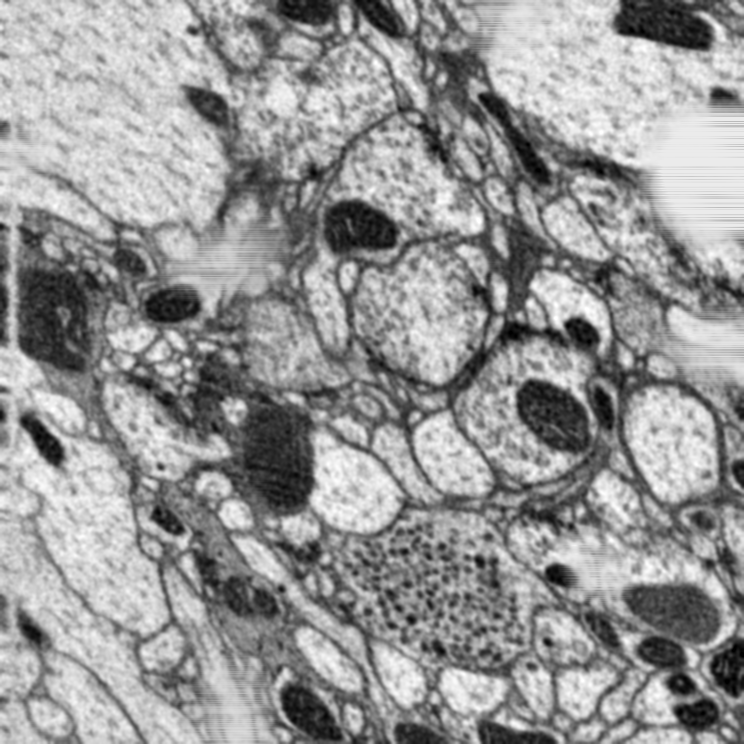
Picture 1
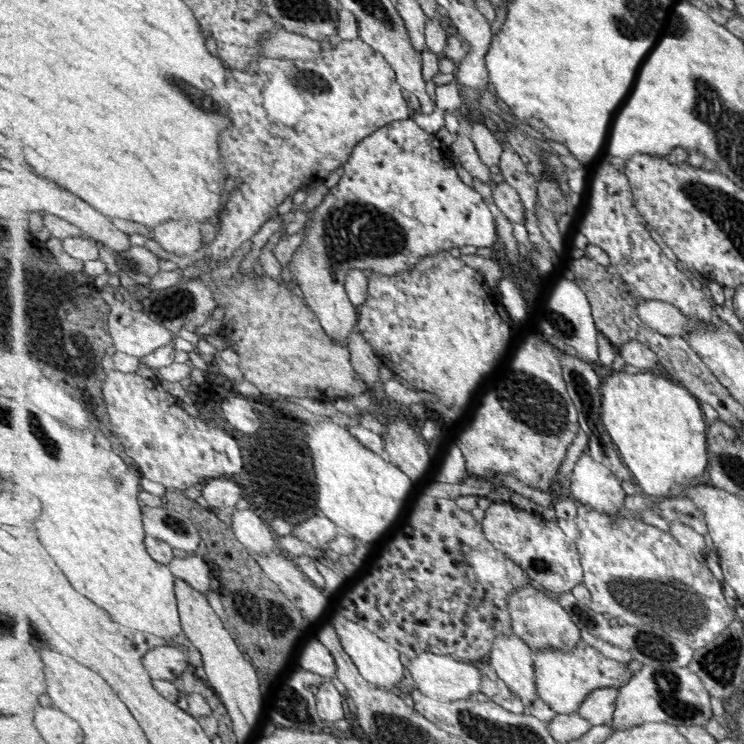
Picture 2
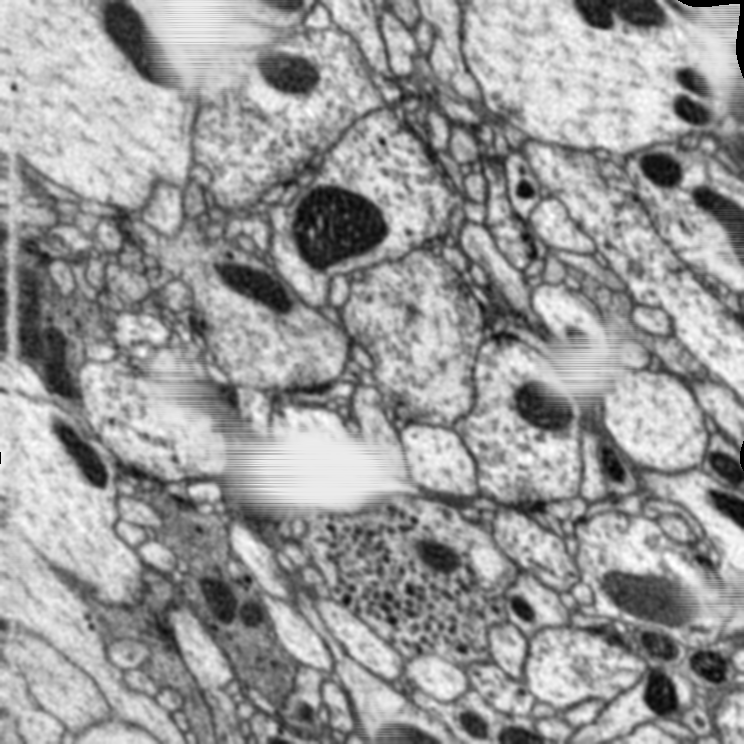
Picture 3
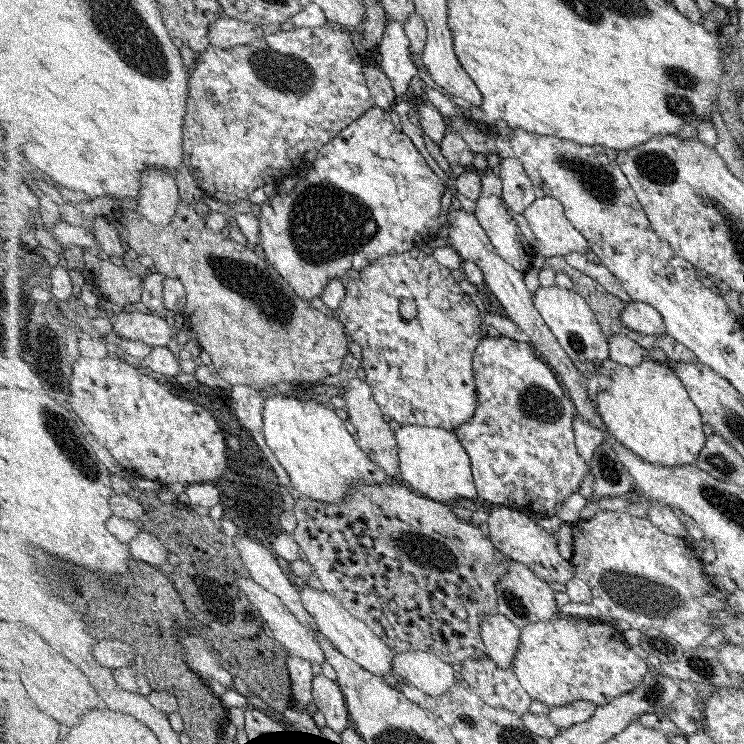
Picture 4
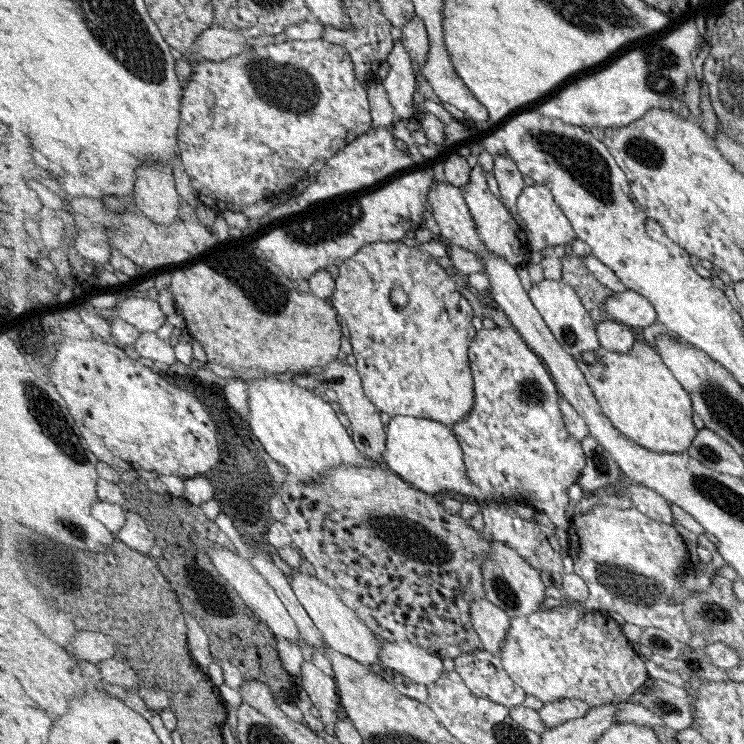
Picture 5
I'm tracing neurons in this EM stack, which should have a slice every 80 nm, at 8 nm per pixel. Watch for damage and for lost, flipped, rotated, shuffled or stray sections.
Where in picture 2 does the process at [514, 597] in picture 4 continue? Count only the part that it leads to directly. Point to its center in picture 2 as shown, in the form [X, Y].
[542, 622]

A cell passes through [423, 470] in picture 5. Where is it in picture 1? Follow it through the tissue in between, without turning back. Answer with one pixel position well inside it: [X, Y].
[456, 466]

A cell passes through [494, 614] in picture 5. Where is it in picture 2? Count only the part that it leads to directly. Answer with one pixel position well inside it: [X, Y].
[513, 660]

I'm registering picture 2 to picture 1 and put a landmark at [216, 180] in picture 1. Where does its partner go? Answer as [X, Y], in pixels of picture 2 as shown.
[222, 183]

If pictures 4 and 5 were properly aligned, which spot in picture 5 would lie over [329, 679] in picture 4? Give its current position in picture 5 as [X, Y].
[327, 674]

